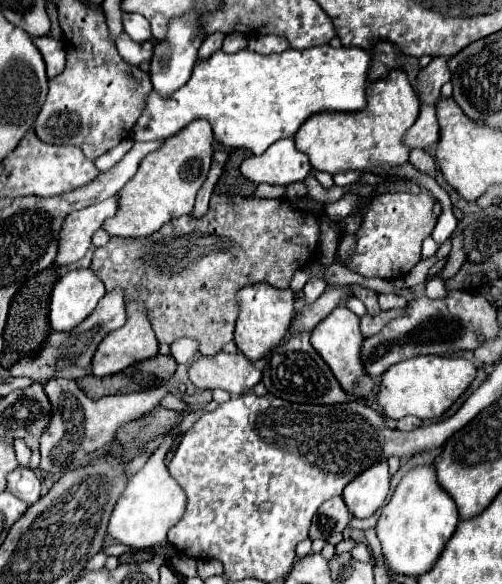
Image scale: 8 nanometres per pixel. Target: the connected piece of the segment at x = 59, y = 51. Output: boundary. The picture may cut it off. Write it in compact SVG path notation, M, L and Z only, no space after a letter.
M38 37L38 39L34 39L34 45L40 49L40 53L44 57L48 79L54 79L56 75L60 75L60 71L64 71L64 67L66 67L64 45L52 37Z

